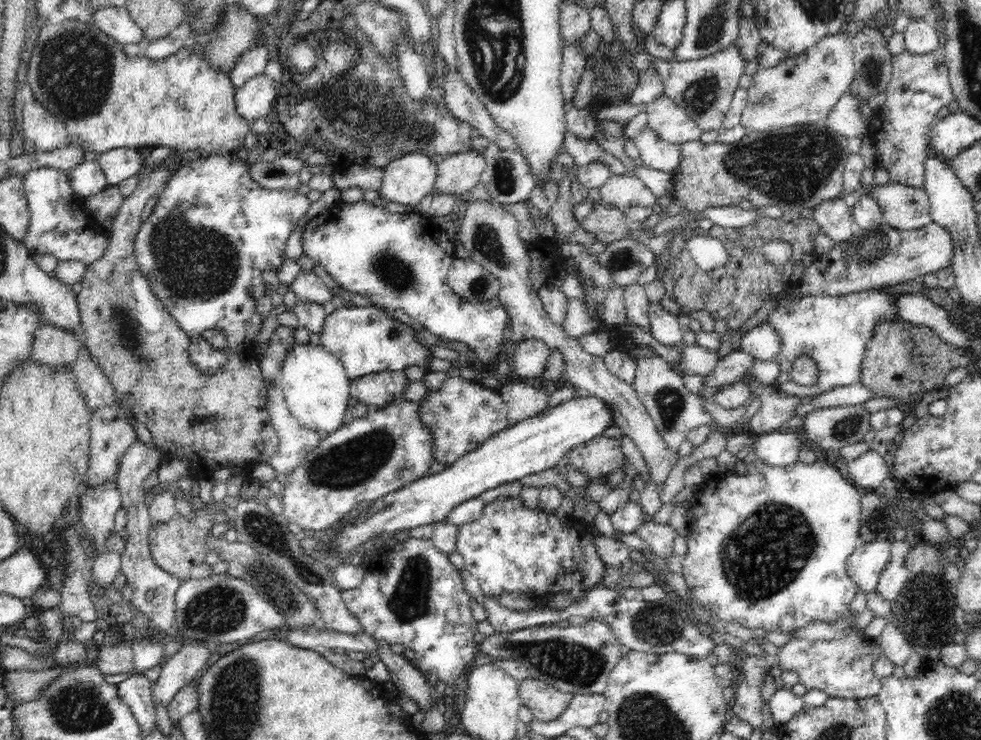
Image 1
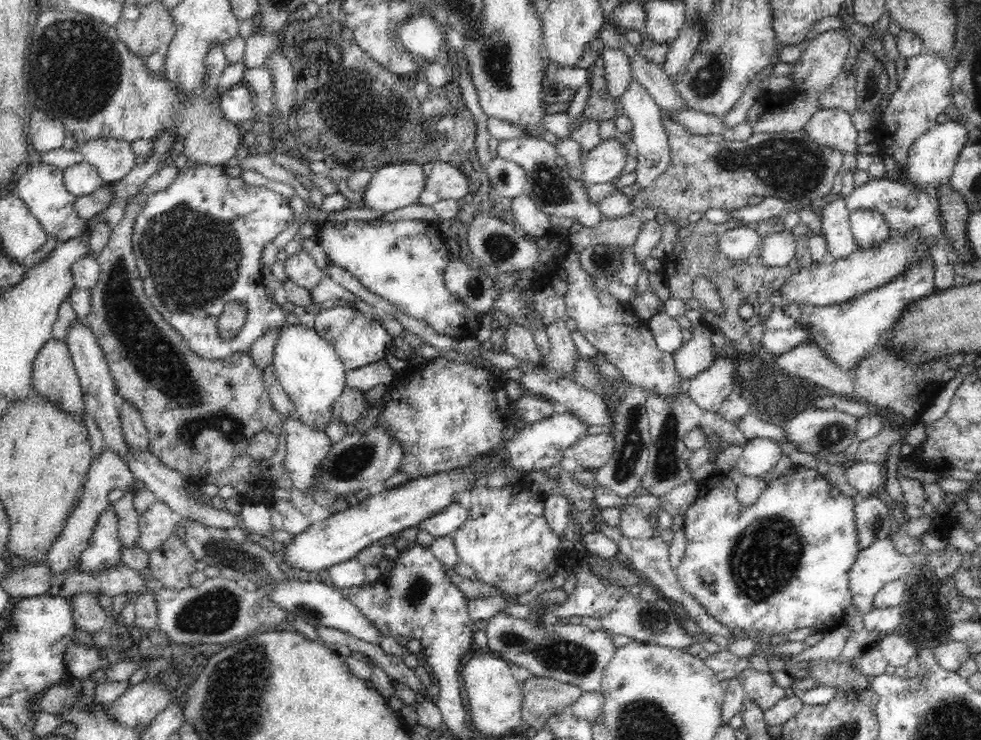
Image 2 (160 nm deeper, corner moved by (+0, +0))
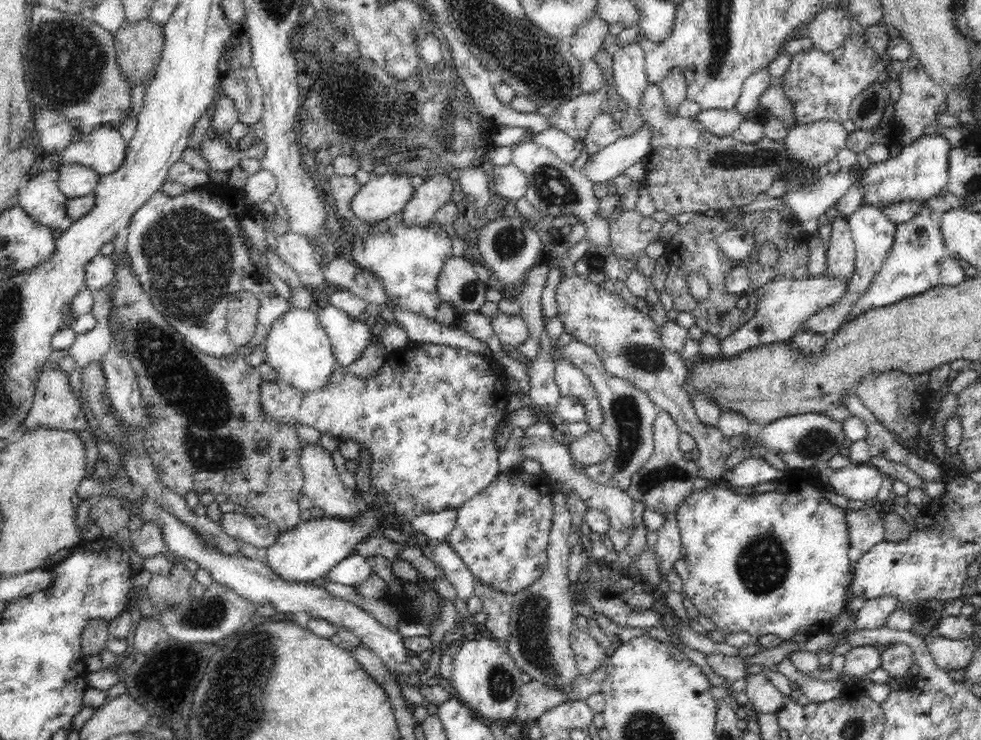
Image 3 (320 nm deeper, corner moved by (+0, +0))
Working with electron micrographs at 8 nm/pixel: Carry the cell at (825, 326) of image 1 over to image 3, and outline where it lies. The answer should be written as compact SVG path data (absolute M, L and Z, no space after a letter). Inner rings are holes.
M926 201L919 211L908 222L897 224L894 244L878 275L874 276L870 288L862 292L858 300L854 300L845 322L857 319L873 308L890 306L905 298L920 295L929 288L940 285L940 270L943 258L946 256L945 244L940 227L932 219L932 211Z

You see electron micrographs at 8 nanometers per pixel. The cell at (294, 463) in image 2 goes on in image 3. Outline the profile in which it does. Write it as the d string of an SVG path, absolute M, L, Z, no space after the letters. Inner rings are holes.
M302 443L298 456L298 466L303 472L303 494L309 496L314 505L322 509L326 517L354 517L363 510L363 507L354 497L355 489L347 489L340 474L334 465L332 455L319 444Z

